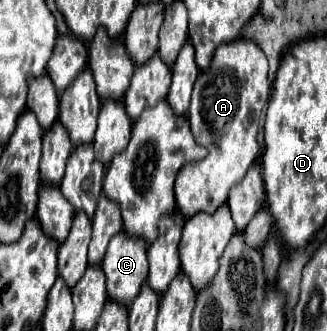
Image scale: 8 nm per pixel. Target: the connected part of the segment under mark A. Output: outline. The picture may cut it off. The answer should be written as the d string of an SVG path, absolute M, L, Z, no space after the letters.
M239 38L217 48L211 68L195 82L195 92L189 106L189 124L195 140L203 144L209 154L197 162L183 166L175 178L175 196L179 212L189 218L197 212L215 212L227 202L233 184L241 182L249 166L259 156L259 124L265 100L269 96L267 58L263 50L251 40Z

